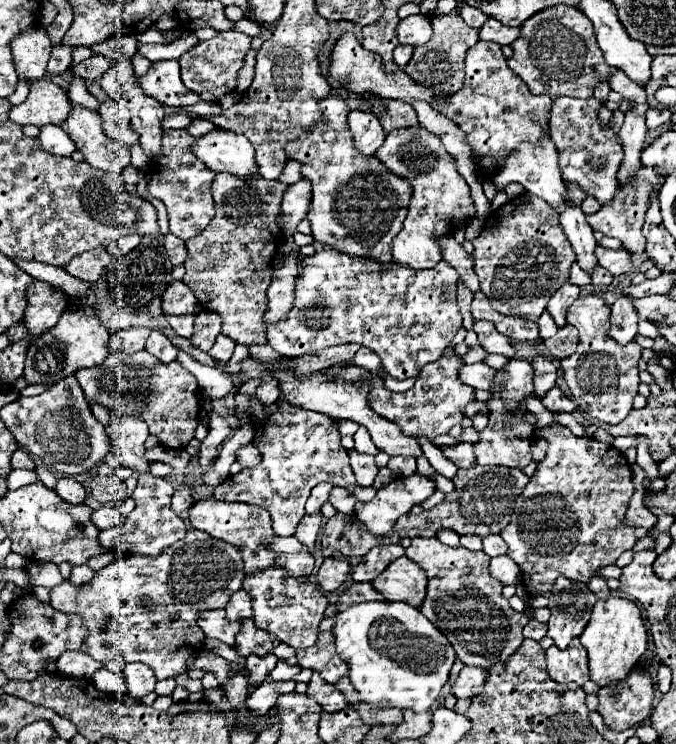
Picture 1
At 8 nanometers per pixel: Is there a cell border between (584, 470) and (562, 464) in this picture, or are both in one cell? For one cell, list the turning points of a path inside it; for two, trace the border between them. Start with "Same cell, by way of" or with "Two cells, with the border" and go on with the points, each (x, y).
Same cell, by way of (584, 462)

